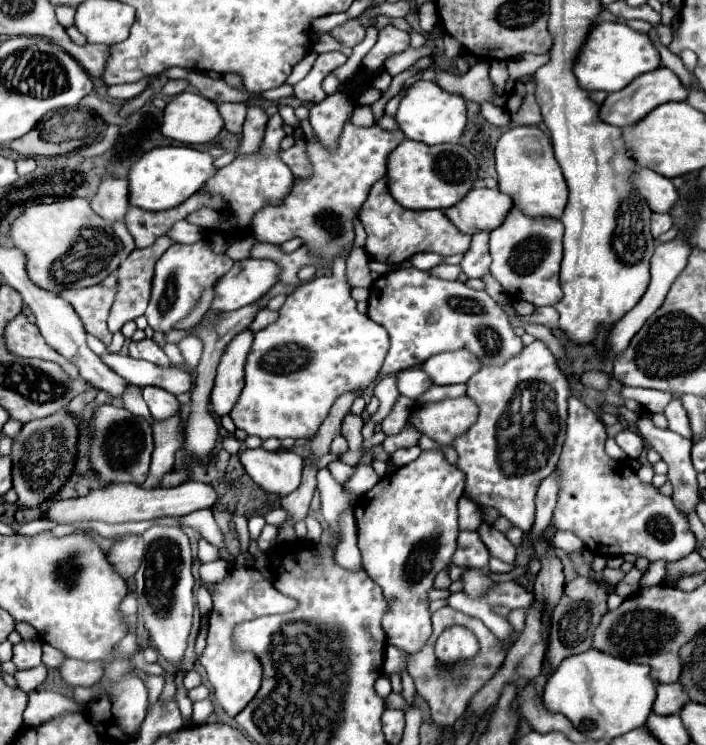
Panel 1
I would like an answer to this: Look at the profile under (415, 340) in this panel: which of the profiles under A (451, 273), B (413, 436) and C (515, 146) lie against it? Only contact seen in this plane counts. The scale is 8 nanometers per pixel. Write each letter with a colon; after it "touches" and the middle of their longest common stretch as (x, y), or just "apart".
A: touches (442, 277)
B: apart
C: apart

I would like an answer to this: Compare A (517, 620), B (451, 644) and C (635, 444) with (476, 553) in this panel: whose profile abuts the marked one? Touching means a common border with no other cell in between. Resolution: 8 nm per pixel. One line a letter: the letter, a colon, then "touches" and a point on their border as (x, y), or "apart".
A: apart
B: apart
C: apart

